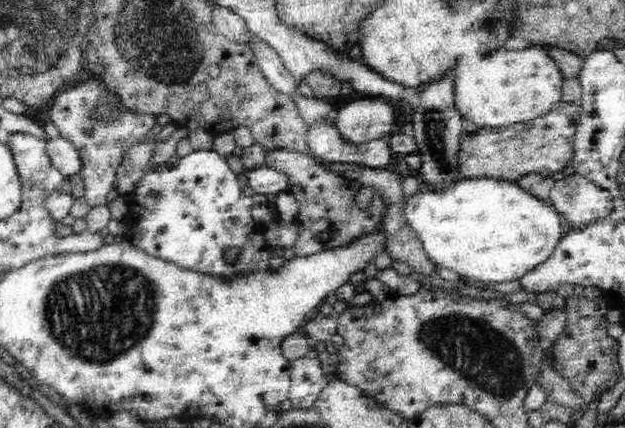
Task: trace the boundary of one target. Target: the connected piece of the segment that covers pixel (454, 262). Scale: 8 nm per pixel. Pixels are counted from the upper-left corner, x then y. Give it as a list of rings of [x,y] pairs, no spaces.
[[[464,178],[440,191],[420,191],[414,197],[403,199],[401,205],[403,223],[415,233],[419,245],[424,245],[424,255],[440,267],[448,267],[462,278],[482,283],[504,283],[519,280],[534,266],[541,265],[550,258],[555,246],[561,240],[562,221],[550,207],[547,200],[540,200],[522,189],[517,182],[494,180],[490,178]]]

